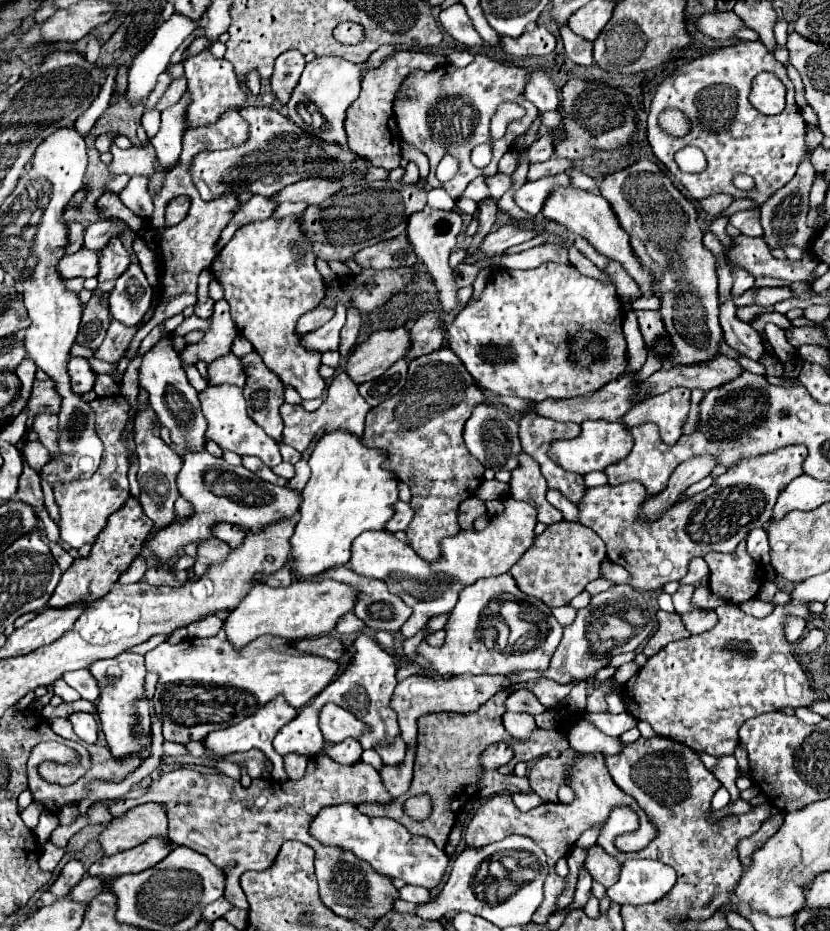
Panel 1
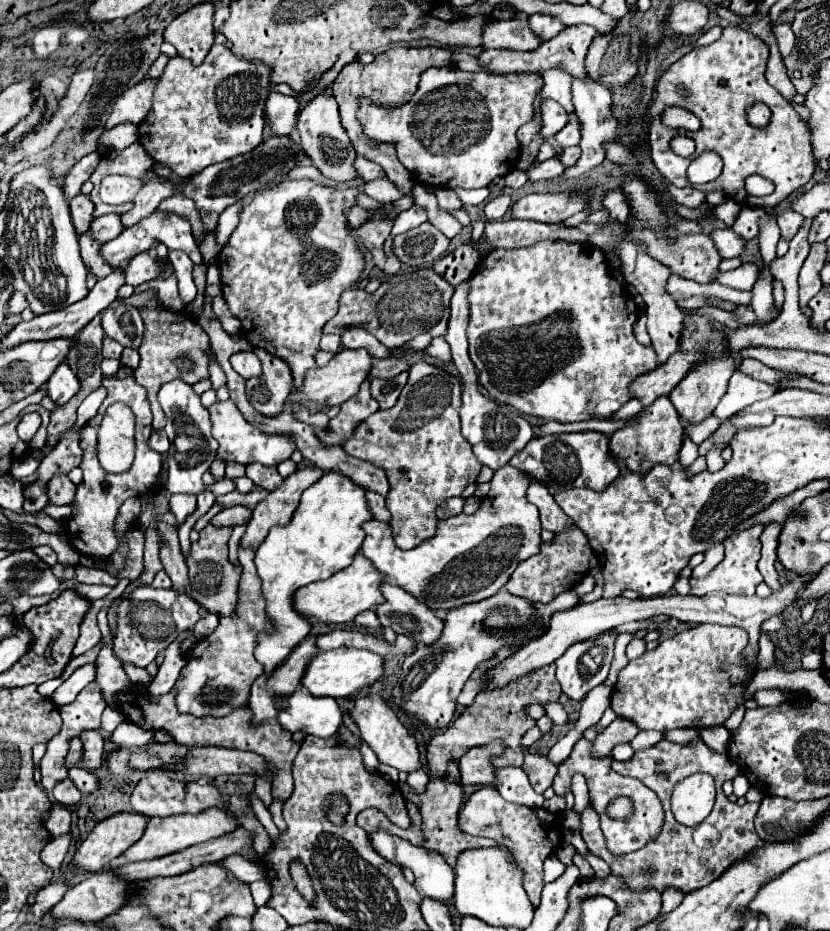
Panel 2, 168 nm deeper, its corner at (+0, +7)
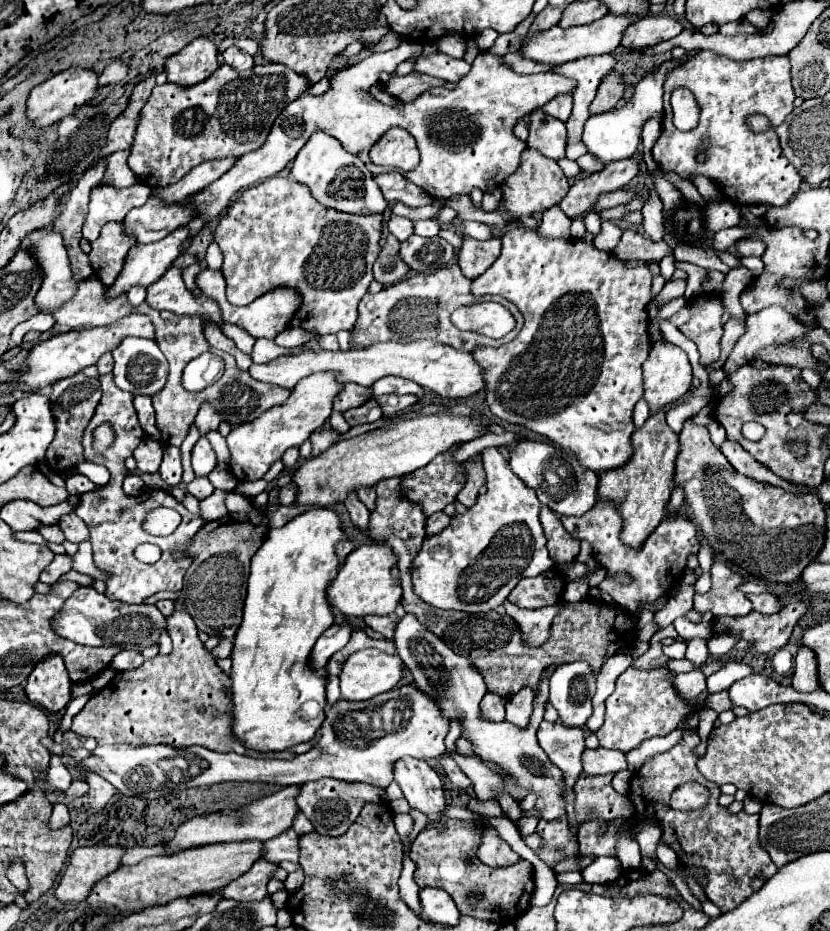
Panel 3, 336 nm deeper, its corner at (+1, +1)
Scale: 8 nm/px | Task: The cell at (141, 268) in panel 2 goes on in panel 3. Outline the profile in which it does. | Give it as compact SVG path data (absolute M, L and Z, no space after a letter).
M170 267L158 281L146 289L146 303L154 309L174 311L178 315L198 315L200 319L212 317L218 325L222 323L218 305L210 297L194 297L182 281L182 269Z

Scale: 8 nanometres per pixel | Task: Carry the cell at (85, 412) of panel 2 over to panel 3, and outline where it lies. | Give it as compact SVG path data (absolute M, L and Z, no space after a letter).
M87 460L78 462L76 470L88 477L96 485L104 485L110 479L110 473L103 465L96 465Z

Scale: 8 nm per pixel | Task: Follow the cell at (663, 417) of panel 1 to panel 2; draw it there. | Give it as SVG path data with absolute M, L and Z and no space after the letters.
M659 397L653 405L643 409L637 425L613 433L609 441L609 451L621 463L621 467L637 475L647 475L655 465L675 465L679 461L681 445L683 445L681 419L669 397Z

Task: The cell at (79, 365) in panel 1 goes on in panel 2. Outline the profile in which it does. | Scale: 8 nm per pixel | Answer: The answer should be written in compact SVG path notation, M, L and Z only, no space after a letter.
M63 363L53 377L47 383L47 395L53 403L57 405L65 405L75 393L79 391L79 379L77 375L69 369L67 363Z

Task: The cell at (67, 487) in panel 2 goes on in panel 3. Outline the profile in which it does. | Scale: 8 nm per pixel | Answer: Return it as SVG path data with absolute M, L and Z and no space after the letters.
M70 511L68 515L64 515L60 519L60 529L64 531L66 539L72 543L80 543L80 541L88 539L88 527L74 511Z

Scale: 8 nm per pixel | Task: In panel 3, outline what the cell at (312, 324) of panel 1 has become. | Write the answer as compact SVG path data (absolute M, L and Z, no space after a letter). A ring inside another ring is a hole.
M448 265L430 275L420 273L420 275L408 277L408 279L402 279L394 285L384 287L376 295L368 293L358 305L358 319L352 329L352 341L356 347L368 347L368 345L386 343L386 341L410 343L410 341L420 341L420 339L434 339L434 341L442 341L460 351L472 351L476 345L494 345L494 347L504 345L504 343L512 341L520 329L522 329L522 315L516 305L512 305L510 301L506 301L500 296L472 297L470 279L466 279L462 275L458 265ZM486 301L502 303L506 309L510 309L510 313L516 319L516 327L502 339L490 339L490 337L477 333L474 335L473 332L464 333L450 321L452 309Z

